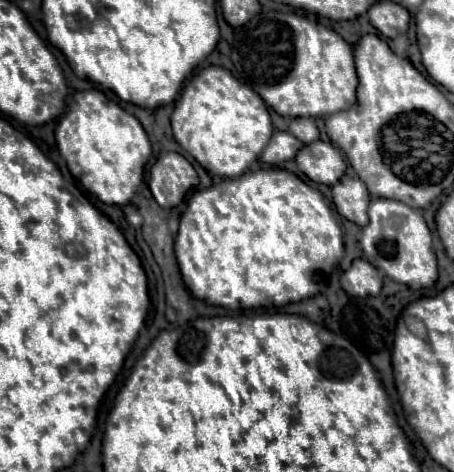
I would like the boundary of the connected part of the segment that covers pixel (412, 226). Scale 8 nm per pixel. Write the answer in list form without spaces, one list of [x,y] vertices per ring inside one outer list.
[[[373,198],[369,204],[369,224],[361,234],[361,250],[365,260],[375,268],[383,270],[391,280],[405,284],[413,290],[433,288],[437,282],[437,258],[433,252],[431,232],[425,224],[421,212],[401,204],[399,200],[389,198]]]

